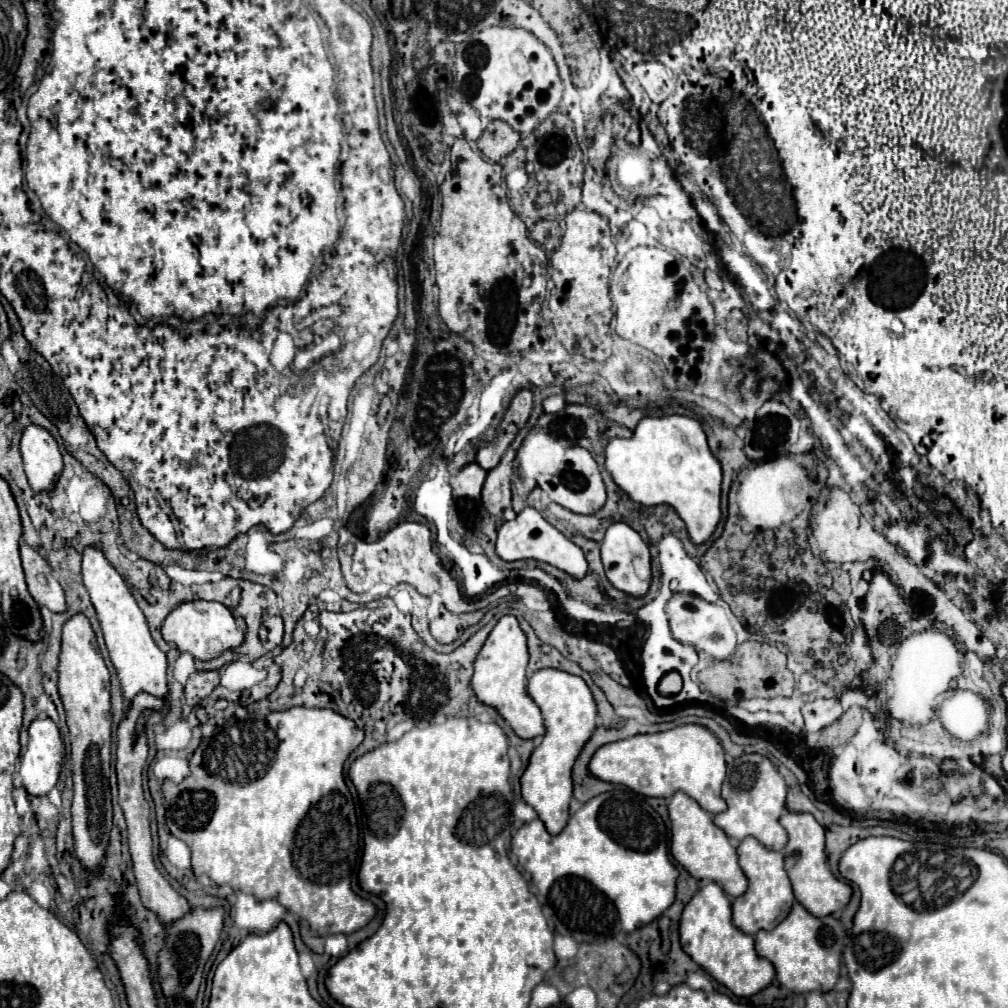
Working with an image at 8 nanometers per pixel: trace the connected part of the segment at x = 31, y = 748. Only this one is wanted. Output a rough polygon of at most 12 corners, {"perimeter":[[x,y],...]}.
{"perimeter":[[36,718],[22,756],[22,784],[48,794],[60,776],[64,742],[50,718]]}

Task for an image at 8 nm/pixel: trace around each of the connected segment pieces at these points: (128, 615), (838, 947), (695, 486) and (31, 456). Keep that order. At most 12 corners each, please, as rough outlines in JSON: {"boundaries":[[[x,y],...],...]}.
{"boundaries":[[[96,548],[82,558],[126,702],[168,698],[166,654],[122,576]],[[802,904],[756,952],[792,992],[830,992],[846,930]],[[646,416],[604,450],[614,482],[670,504],[694,544],[721,520],[722,468],[694,418]],[[28,426],[20,442],[34,492],[52,492],[62,454],[52,434]]]}

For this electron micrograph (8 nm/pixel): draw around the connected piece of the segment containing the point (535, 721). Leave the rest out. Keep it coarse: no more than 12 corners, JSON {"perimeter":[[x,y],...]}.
{"perimeter":[[498,620],[472,690],[520,738],[546,732],[526,690],[526,634]]}

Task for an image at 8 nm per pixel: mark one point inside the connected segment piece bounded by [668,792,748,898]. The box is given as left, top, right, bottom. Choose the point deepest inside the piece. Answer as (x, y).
(698, 844)

